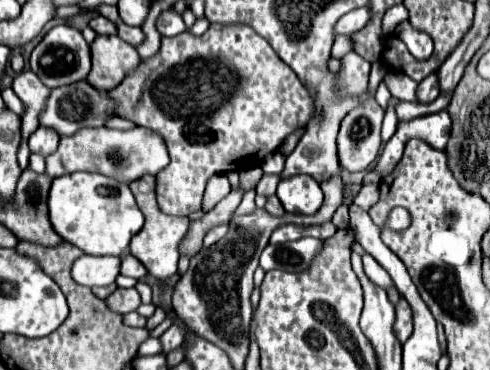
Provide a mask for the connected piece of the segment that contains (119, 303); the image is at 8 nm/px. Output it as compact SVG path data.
M117 288L109 298L107 298L107 304L113 312L121 312L121 314L127 314L127 312L133 312L137 310L137 306L141 304L141 298L139 298L139 292L135 288Z

